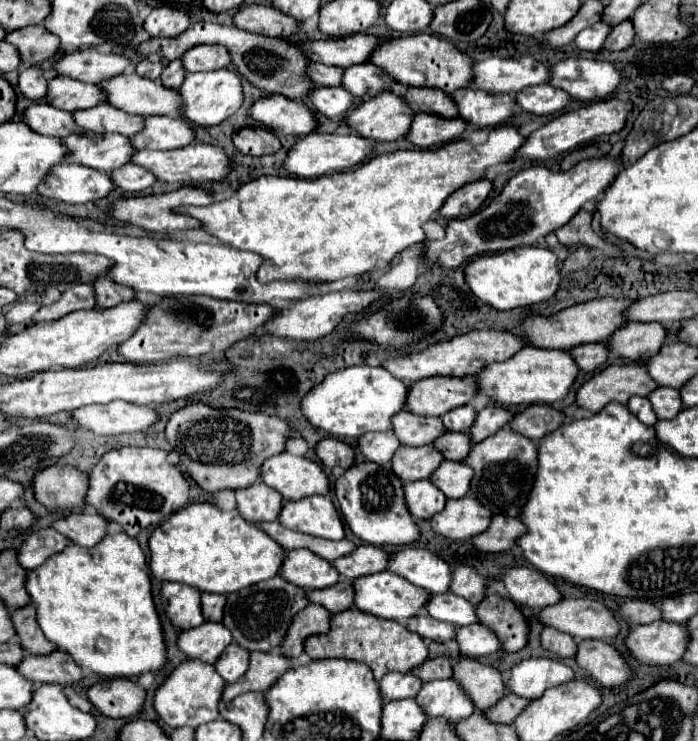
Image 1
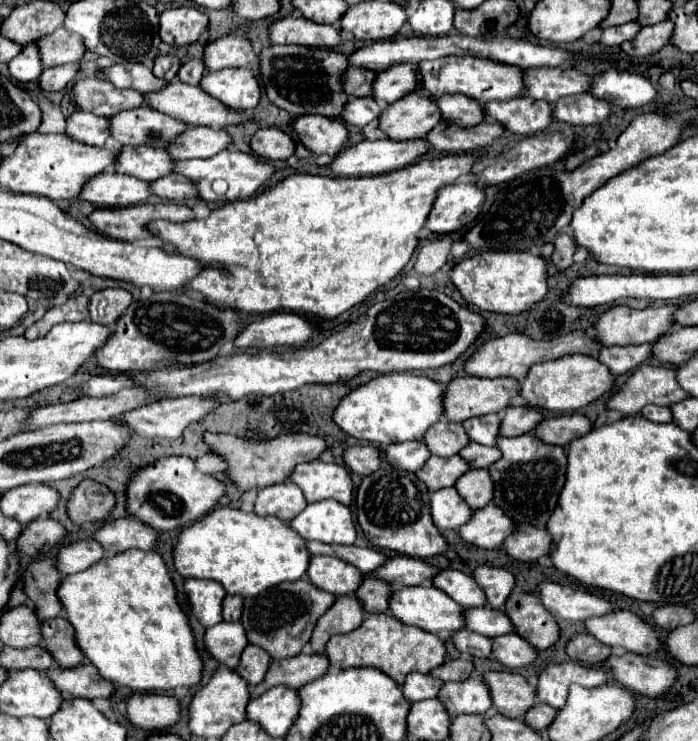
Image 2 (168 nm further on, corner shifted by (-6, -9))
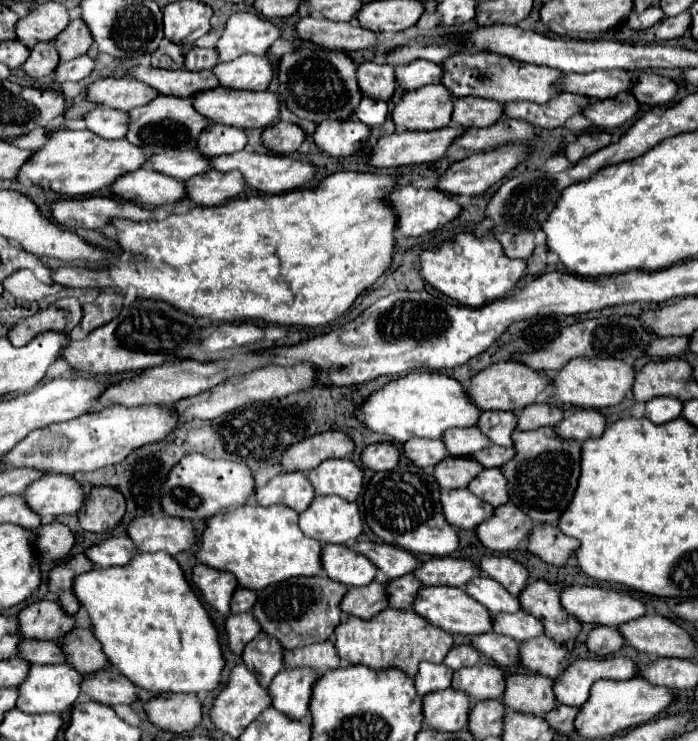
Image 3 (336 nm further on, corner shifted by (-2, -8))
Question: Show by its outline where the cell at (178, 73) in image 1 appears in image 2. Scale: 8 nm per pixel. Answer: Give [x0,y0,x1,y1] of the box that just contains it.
[178,59,204,85]

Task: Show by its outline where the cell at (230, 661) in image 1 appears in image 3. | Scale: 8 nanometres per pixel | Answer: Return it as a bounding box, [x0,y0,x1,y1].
[242,634,284,688]

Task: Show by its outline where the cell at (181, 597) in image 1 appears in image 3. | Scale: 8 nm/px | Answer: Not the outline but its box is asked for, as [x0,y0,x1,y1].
[192,564,238,616]

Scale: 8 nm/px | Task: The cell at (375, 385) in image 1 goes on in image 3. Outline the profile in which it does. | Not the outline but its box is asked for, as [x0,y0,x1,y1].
[356,372,480,444]

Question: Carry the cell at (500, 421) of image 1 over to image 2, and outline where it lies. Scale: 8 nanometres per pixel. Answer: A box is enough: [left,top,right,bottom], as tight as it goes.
[500,407,544,437]

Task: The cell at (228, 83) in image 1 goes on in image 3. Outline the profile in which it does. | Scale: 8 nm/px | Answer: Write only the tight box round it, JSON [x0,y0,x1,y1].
[212,56,274,92]

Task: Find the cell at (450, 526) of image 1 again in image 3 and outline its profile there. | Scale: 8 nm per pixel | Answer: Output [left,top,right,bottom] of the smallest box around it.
[476,502,532,552]

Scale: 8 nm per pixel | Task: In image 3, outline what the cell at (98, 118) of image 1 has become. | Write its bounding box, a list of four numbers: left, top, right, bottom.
[128,96,212,156]

